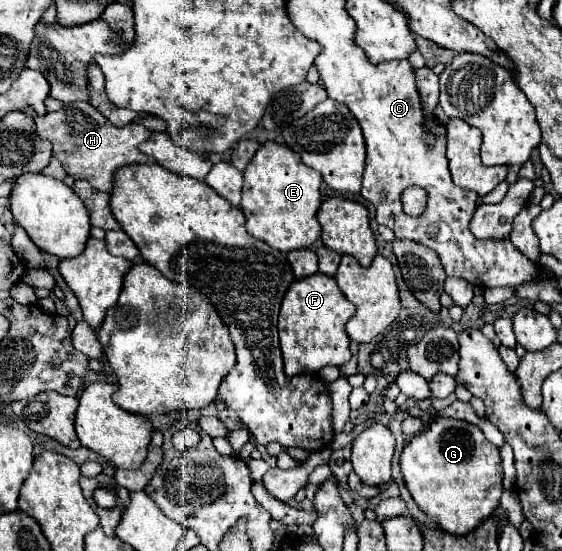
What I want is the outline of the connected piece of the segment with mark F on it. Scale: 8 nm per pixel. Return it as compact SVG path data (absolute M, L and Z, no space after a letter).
M321 272L295 280L293 286L289 286L283 304L281 304L281 314L279 314L279 342L281 342L281 352L285 360L285 374L297 376L301 372L319 372L323 366L343 366L345 362L351 360L351 350L349 350L349 334L345 332L347 320L355 314L355 306L341 294L337 282L333 276L325 276Z

